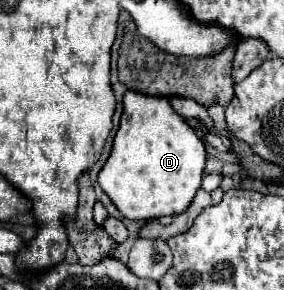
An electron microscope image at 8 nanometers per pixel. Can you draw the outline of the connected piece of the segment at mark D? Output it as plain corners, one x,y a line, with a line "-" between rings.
127,90
123,96
123,118
115,134
113,150
99,172
99,184
103,192
113,200
119,212
129,220
149,220
163,216
177,216
189,208
195,192
201,188
203,168
205,168
205,148
195,130
171,108
167,98
143,96
139,92

